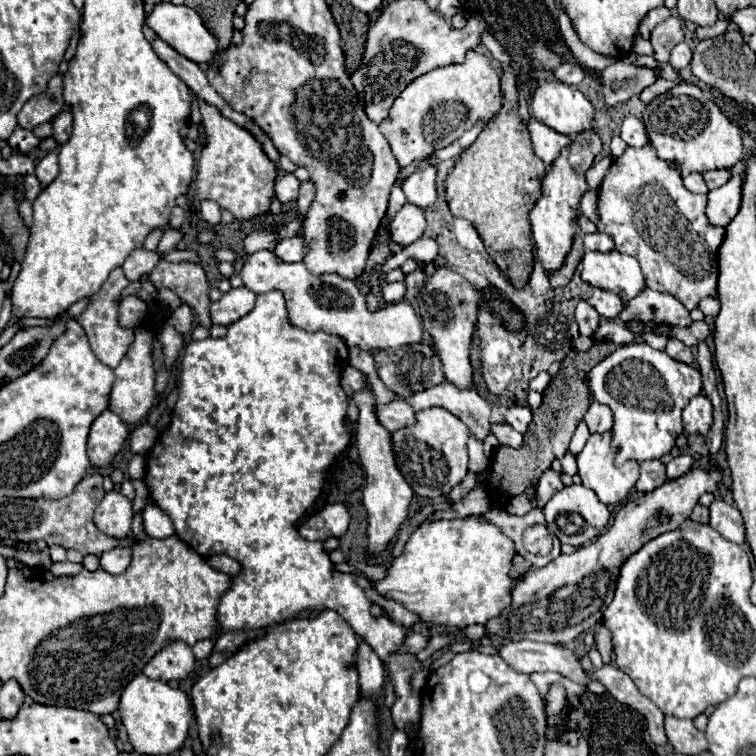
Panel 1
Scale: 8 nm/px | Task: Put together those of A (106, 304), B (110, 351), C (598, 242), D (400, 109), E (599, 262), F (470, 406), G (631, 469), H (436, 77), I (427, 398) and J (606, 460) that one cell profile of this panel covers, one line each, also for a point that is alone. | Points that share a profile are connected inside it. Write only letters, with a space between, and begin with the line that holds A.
A B
C
D H
E
F I
G J

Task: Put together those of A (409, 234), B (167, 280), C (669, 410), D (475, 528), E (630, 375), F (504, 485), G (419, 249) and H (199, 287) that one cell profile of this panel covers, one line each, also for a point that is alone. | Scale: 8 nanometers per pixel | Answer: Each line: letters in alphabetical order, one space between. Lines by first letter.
A
B H
C E
D
F
G

